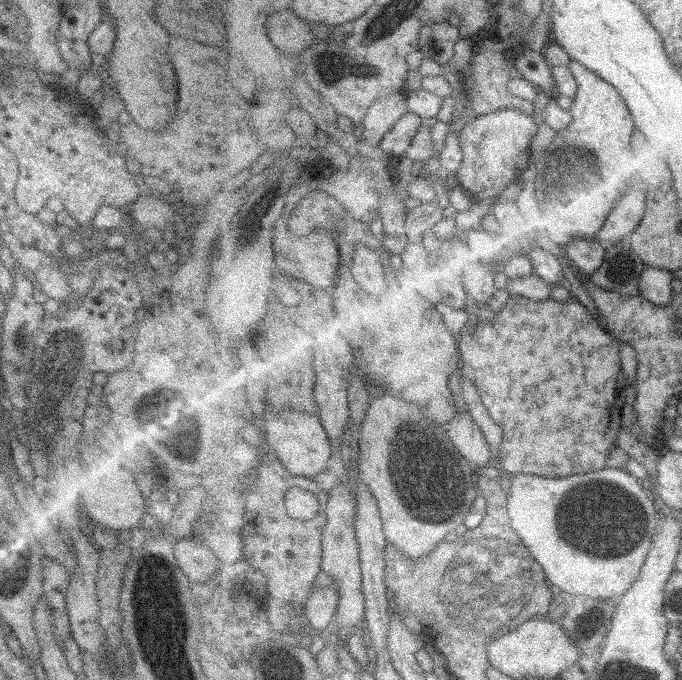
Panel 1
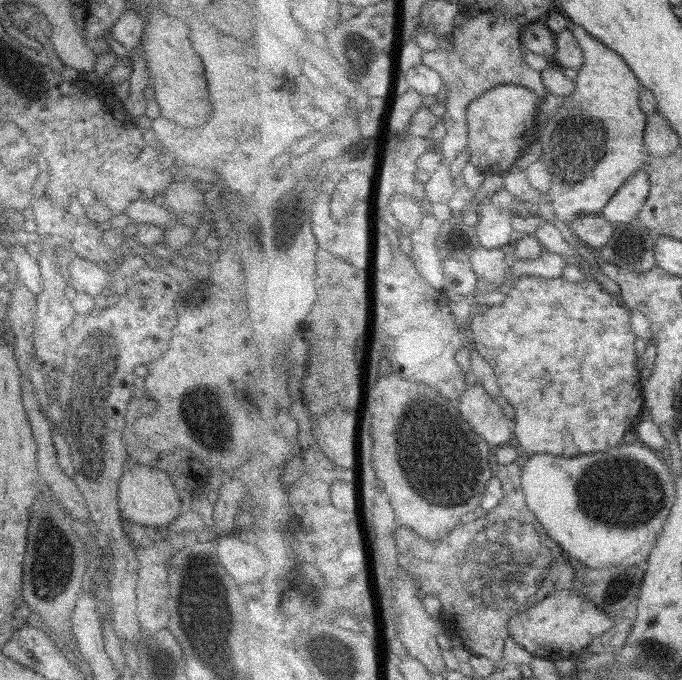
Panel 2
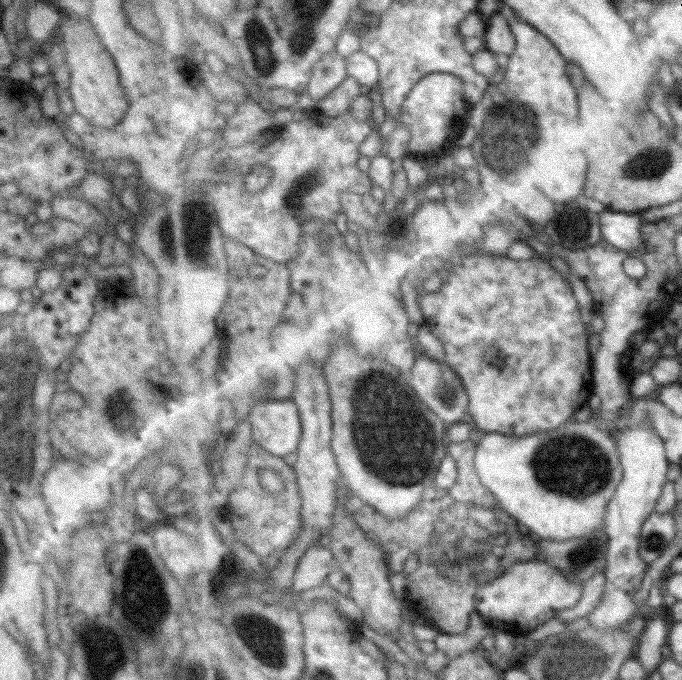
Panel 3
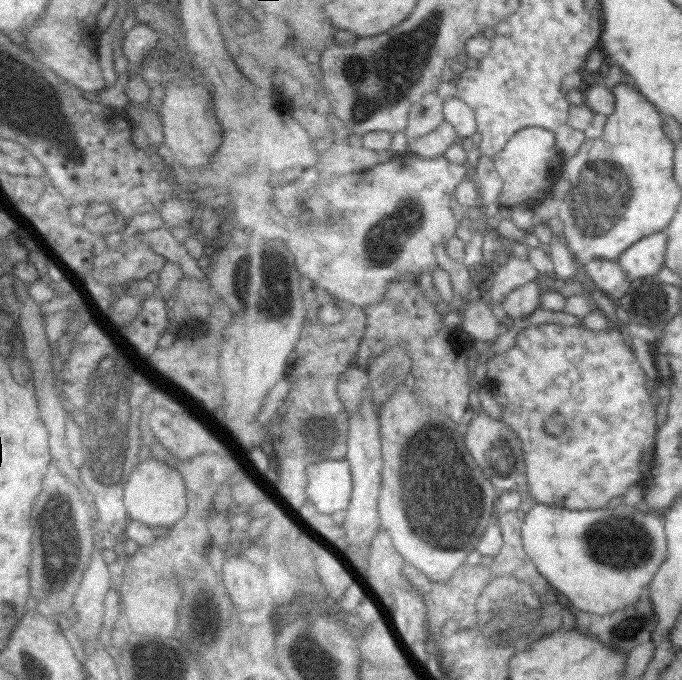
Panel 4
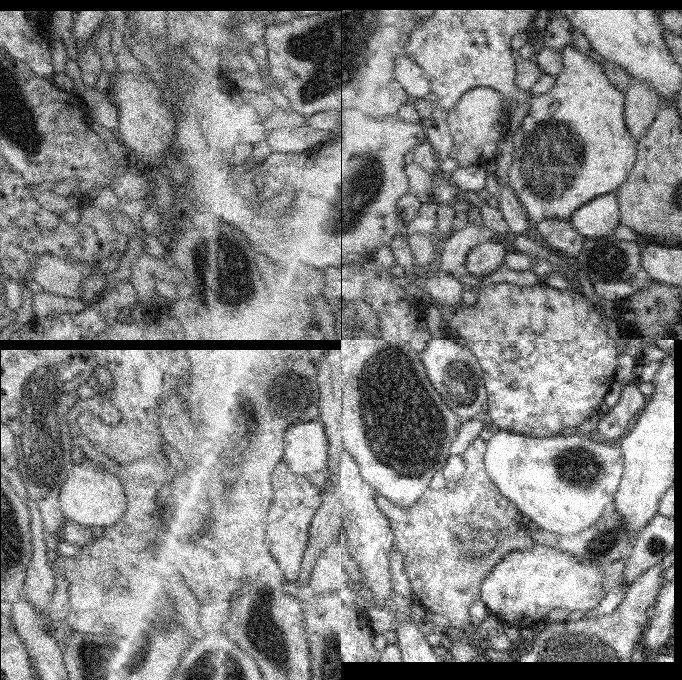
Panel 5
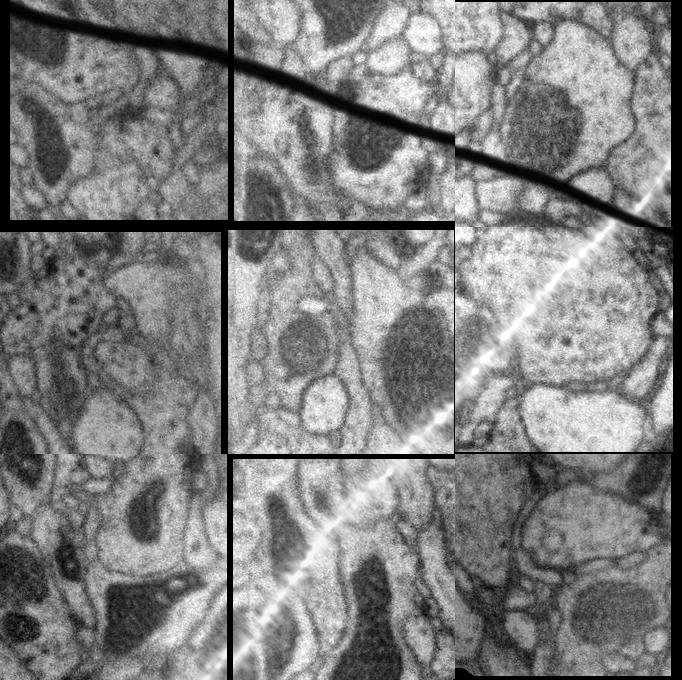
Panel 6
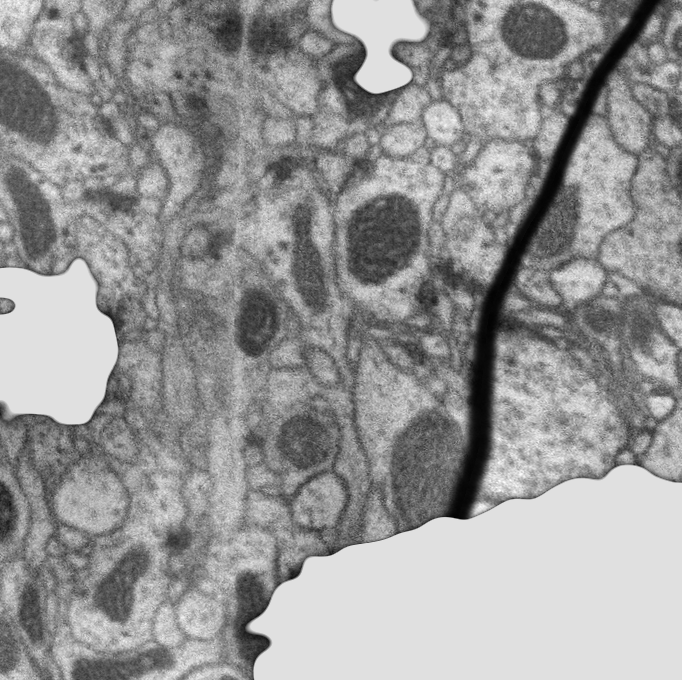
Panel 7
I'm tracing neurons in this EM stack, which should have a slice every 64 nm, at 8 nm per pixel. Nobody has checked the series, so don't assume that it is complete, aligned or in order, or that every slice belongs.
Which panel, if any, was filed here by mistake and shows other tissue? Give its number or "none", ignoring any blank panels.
none

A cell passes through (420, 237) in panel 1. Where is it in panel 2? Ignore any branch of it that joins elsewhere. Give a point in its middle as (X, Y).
(486, 52)

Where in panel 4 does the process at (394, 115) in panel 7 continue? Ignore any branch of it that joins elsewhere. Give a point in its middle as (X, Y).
(430, 113)

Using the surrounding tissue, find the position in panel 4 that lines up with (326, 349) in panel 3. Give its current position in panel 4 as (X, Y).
(386, 409)

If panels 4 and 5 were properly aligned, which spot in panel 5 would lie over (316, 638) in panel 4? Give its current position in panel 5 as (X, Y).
(270, 618)

